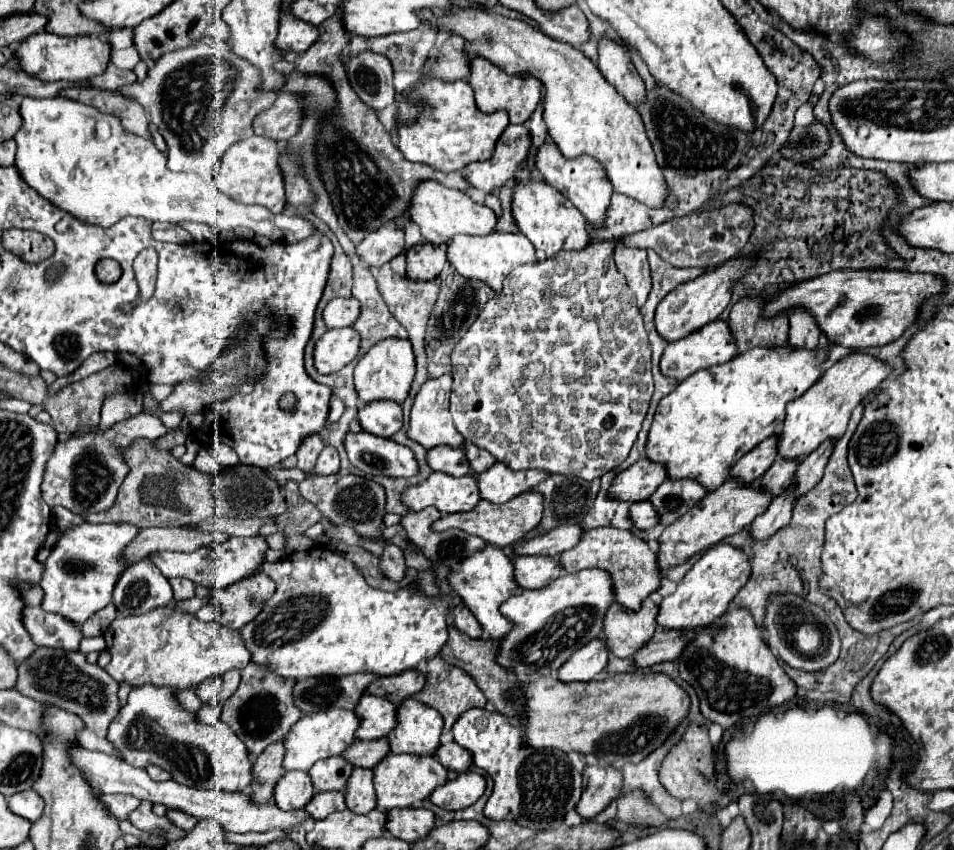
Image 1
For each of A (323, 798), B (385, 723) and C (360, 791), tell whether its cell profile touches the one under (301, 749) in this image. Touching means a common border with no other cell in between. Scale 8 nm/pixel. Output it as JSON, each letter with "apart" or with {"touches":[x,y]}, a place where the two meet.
{"A":"apart","B":{"touches":[358,722]},"C":"apart"}

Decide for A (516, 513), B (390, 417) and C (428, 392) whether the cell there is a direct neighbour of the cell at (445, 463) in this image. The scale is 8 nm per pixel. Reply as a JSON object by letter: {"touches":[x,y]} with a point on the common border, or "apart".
{"A":"apart","B":"apart","C":{"touches":[450,445]}}

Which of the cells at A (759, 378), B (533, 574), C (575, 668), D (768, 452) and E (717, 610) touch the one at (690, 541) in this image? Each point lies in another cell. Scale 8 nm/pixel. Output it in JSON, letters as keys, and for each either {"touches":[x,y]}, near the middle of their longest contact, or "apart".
{"A":{"touches":[719,486]},"B":"apart","C":"apart","D":{"touches":[741,482]},"E":{"touches":[713,546]}}

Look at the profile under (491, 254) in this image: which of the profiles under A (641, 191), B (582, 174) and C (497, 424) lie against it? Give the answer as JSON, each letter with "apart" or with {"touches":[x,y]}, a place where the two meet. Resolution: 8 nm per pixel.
{"A":"apart","B":"apart","C":{"touches":[510,273]}}

